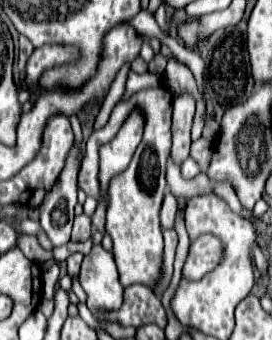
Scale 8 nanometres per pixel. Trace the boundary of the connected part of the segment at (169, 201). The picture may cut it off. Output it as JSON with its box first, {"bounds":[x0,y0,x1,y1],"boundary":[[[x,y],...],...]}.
{"bounds":[160,193,178,227],"boundary":[[[166,193],[166,197],[164,197],[164,203],[162,203],[162,211],[160,211],[162,227],[172,227],[172,225],[174,225],[176,209],[178,209],[178,199],[176,199],[172,193]]]}

